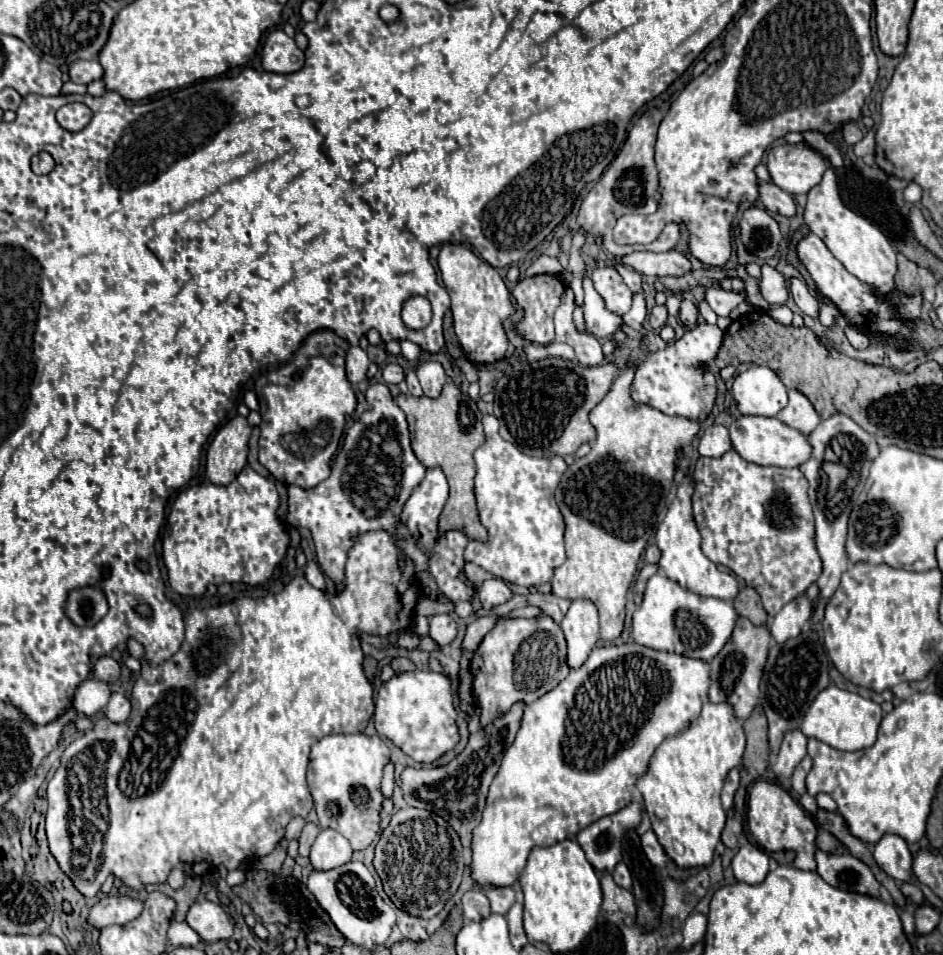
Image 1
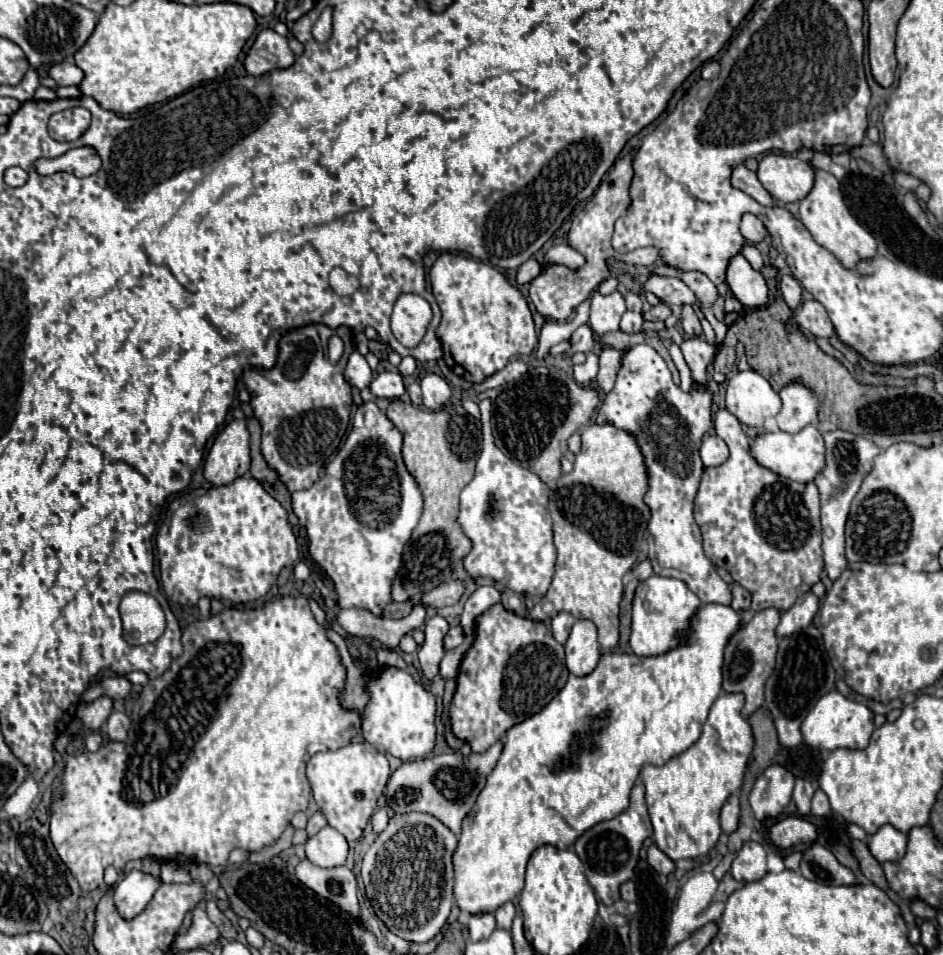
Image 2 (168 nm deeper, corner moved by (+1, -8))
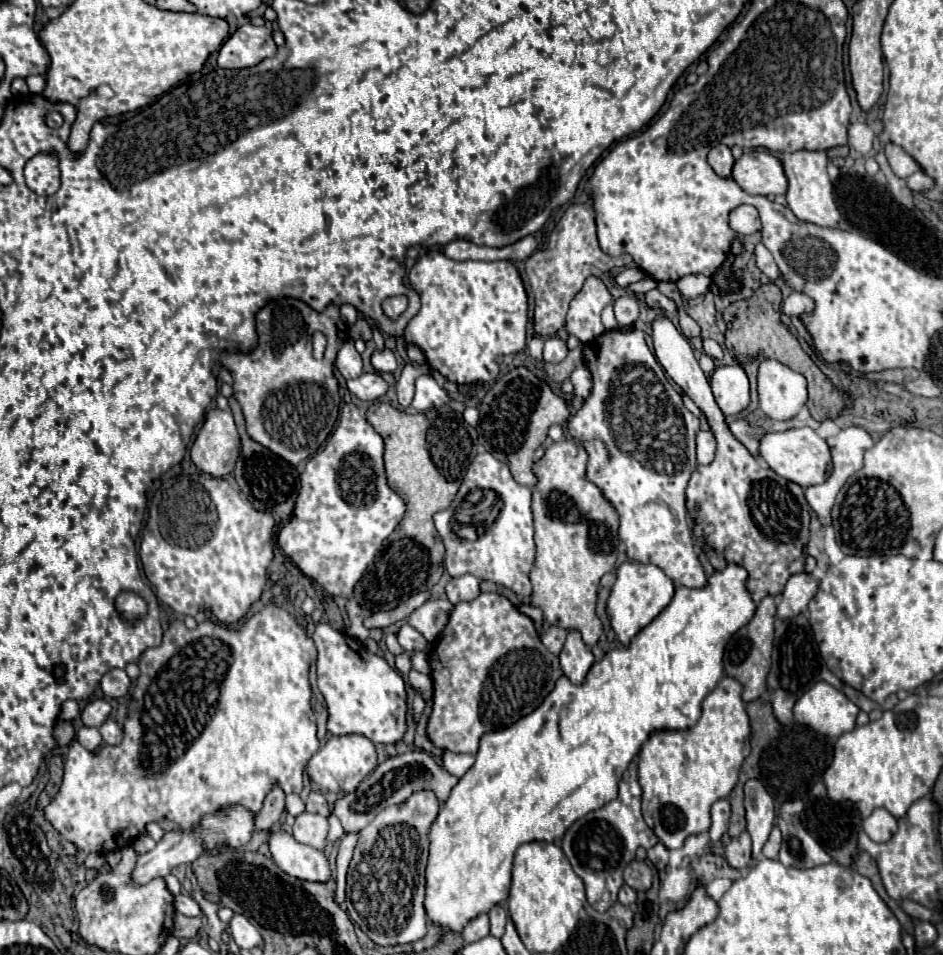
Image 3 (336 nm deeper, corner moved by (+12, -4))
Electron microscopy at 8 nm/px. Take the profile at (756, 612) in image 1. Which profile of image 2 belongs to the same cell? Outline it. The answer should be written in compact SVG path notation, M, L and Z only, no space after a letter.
M734 583L734 587L732 587L732 609L734 611L750 611L750 603L752 603L750 593L744 587L740 587L738 583Z

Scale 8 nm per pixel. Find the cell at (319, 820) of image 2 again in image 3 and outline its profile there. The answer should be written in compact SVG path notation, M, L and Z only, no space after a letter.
M311 791L309 793L309 797L307 797L307 811L315 811L315 813L319 813L323 817L329 817L331 815L331 809L327 805L327 799L321 793L317 793L317 791Z

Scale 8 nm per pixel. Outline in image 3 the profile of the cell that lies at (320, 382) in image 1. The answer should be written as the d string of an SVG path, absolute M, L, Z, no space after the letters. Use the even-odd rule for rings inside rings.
M291 297L269 299L255 315L255 323L259 335L257 345L247 353L223 351L219 359L223 367L229 369L229 373L233 375L233 395L243 409L247 433L257 443L265 445L291 465L299 467L303 459L307 459L321 447L321 443L327 439L337 421L339 393L337 393L337 379L333 375L333 363L339 347L343 345L343 341L349 339L349 327L341 321L337 305L327 305L323 311L315 311L307 303ZM315 331L321 331L327 337L327 349L321 361L313 359L311 353L311 337Z

